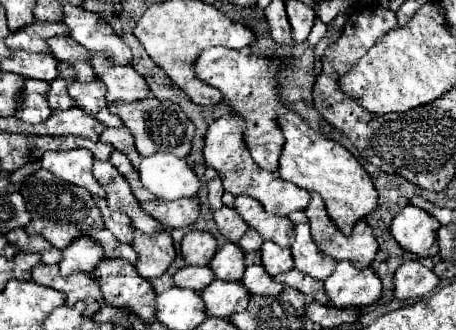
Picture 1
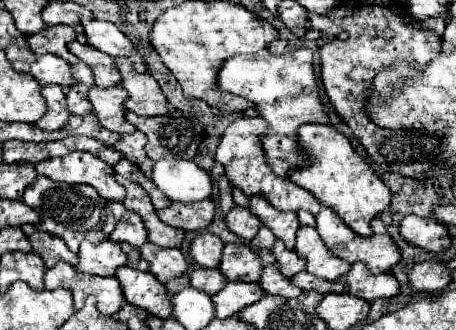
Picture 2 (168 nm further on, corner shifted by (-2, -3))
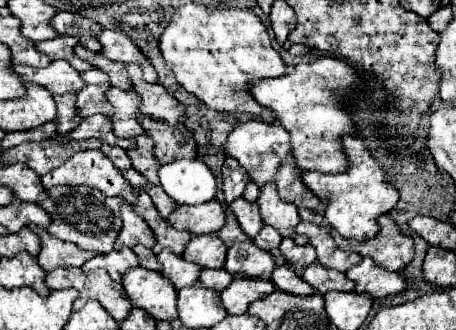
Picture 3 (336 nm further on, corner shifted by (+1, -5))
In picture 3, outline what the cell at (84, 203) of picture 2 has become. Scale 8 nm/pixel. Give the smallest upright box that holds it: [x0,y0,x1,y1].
[39,187,121,253]

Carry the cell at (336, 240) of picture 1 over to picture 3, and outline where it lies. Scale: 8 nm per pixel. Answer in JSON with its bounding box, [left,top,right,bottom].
[331,214,415,271]

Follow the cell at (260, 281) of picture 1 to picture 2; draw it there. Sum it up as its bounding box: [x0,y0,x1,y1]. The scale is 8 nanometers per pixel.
[258,263,300,297]

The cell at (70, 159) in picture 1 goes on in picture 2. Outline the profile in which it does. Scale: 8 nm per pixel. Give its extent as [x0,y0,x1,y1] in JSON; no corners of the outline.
[36,151,124,201]

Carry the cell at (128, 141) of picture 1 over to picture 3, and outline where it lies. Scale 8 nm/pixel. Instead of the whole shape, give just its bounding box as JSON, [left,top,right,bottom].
[129,133,161,185]

